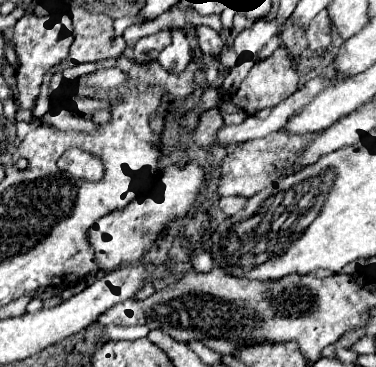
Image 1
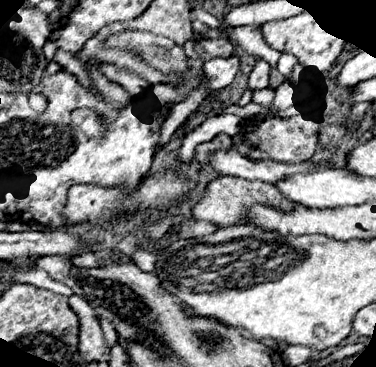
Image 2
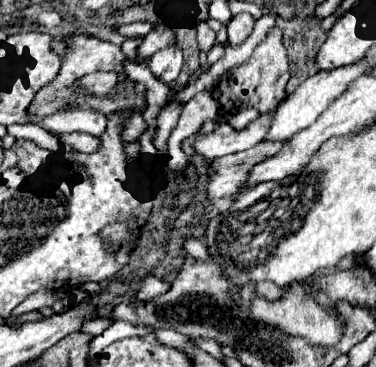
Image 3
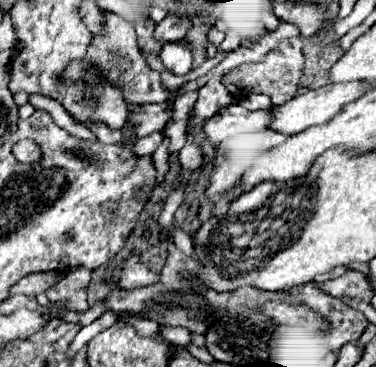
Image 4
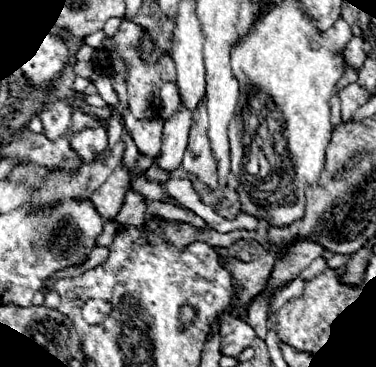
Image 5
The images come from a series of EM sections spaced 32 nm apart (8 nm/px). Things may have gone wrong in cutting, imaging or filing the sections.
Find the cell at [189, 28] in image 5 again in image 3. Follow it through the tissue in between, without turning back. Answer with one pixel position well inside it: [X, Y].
[306, 105]

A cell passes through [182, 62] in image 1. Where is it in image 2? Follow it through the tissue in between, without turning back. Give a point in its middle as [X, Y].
[220, 72]

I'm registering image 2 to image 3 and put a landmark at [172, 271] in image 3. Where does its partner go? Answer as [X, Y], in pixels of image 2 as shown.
[109, 258]

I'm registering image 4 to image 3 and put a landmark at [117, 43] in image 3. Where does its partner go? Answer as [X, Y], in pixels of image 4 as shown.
[133, 23]

